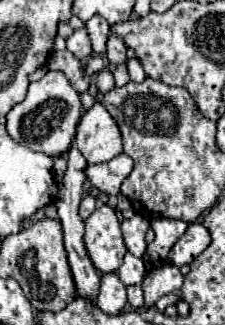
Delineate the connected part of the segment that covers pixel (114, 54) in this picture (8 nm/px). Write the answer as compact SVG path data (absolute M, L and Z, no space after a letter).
M110 36L110 38L108 38L106 60L108 60L110 64L114 64L114 66L124 64L124 62L128 60L128 56L126 56L126 46L124 46L124 42L122 42L120 38L116 38L116 36Z

